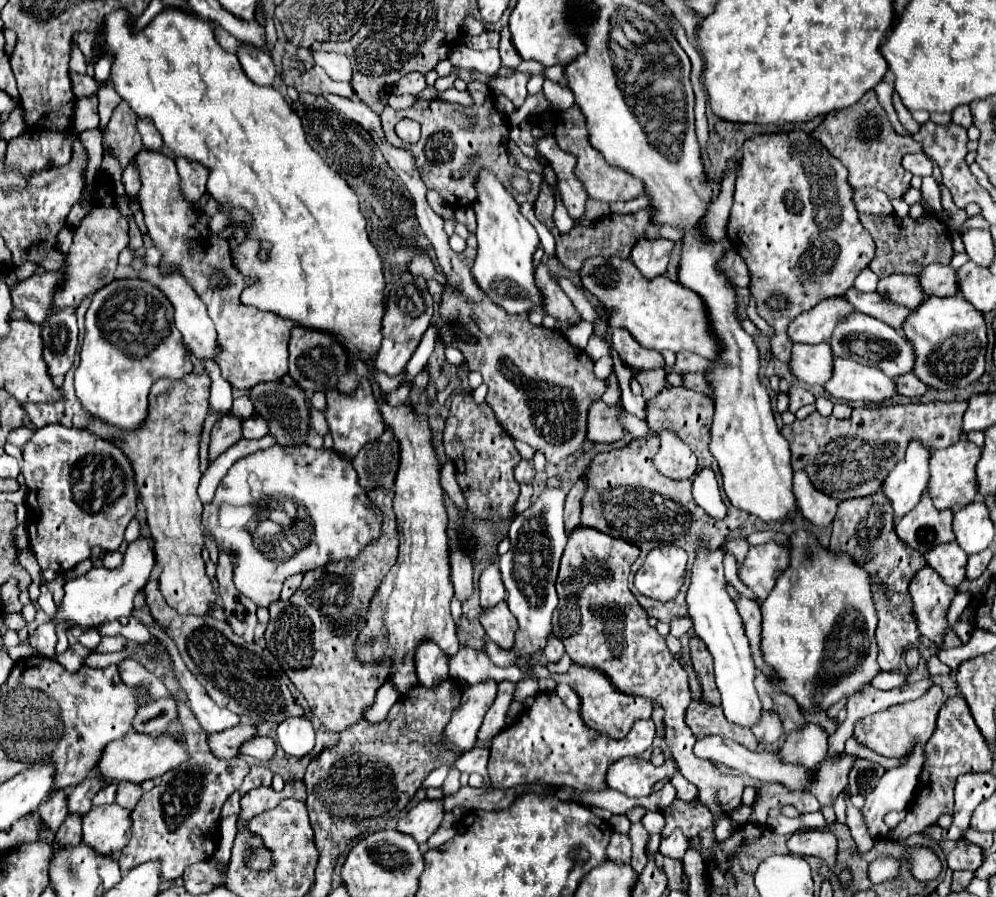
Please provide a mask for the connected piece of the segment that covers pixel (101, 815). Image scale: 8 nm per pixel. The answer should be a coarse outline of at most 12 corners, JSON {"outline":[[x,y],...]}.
{"outline":[[130,810],[82,816],[82,842],[114,856],[130,840]]}

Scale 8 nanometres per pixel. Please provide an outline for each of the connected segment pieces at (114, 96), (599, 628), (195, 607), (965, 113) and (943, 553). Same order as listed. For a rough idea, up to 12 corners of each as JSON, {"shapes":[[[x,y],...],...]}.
{"shapes":[[[112,86],[98,90],[100,128],[110,120],[114,106],[122,102]],[[582,524],[556,582],[574,664],[664,708],[664,738],[714,824],[742,776],[692,752],[688,674],[628,588],[638,546]],[[162,378],[130,458],[178,614],[216,604],[196,492],[210,378]],[[958,106],[952,122],[964,128],[972,126],[970,108]],[[956,542],[930,550],[926,564],[948,586],[964,580],[966,552]]]}

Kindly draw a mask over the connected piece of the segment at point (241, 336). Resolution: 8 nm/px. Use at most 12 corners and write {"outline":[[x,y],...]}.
{"outline":[[142,148],[140,208],[162,266],[204,300],[236,390],[288,374],[294,322],[240,302],[174,158]]}

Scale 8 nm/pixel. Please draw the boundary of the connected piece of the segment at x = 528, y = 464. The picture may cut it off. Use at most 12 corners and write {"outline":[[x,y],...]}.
{"outline":[[520,460],[514,468],[518,482],[534,480],[534,462]]}

